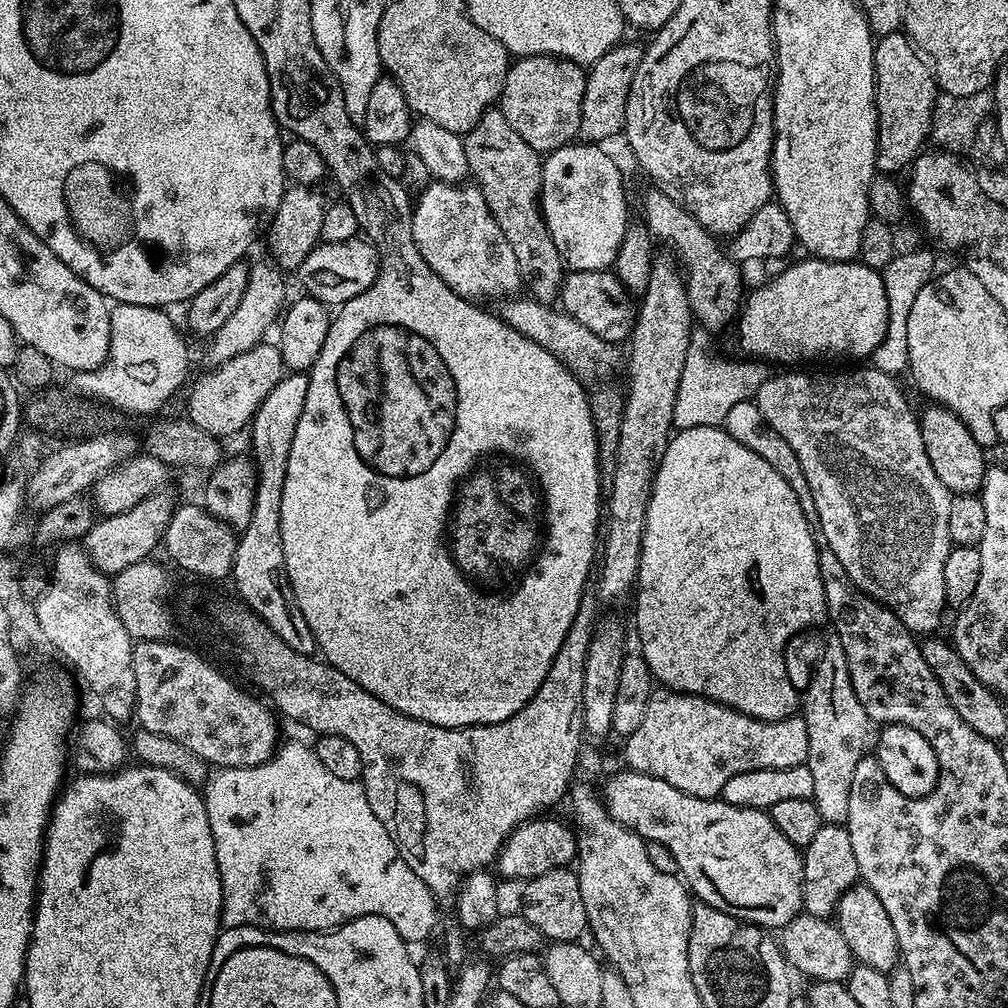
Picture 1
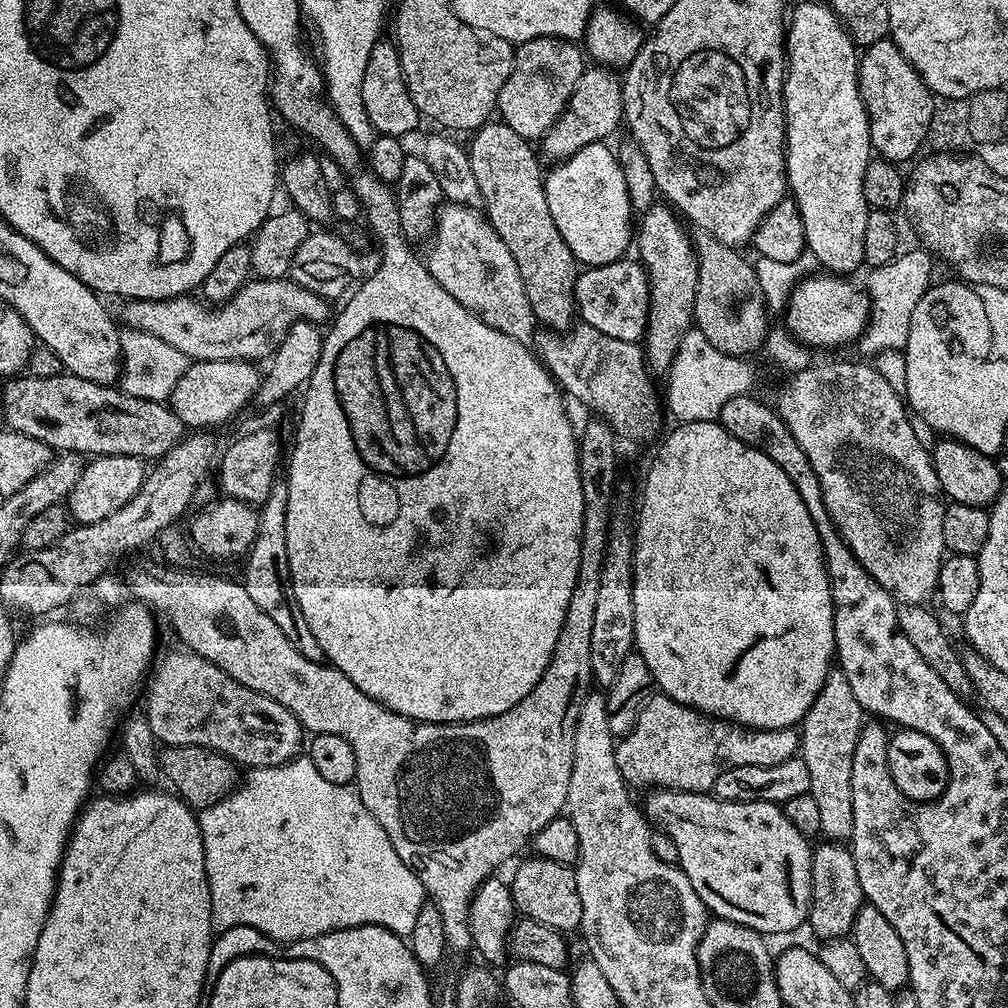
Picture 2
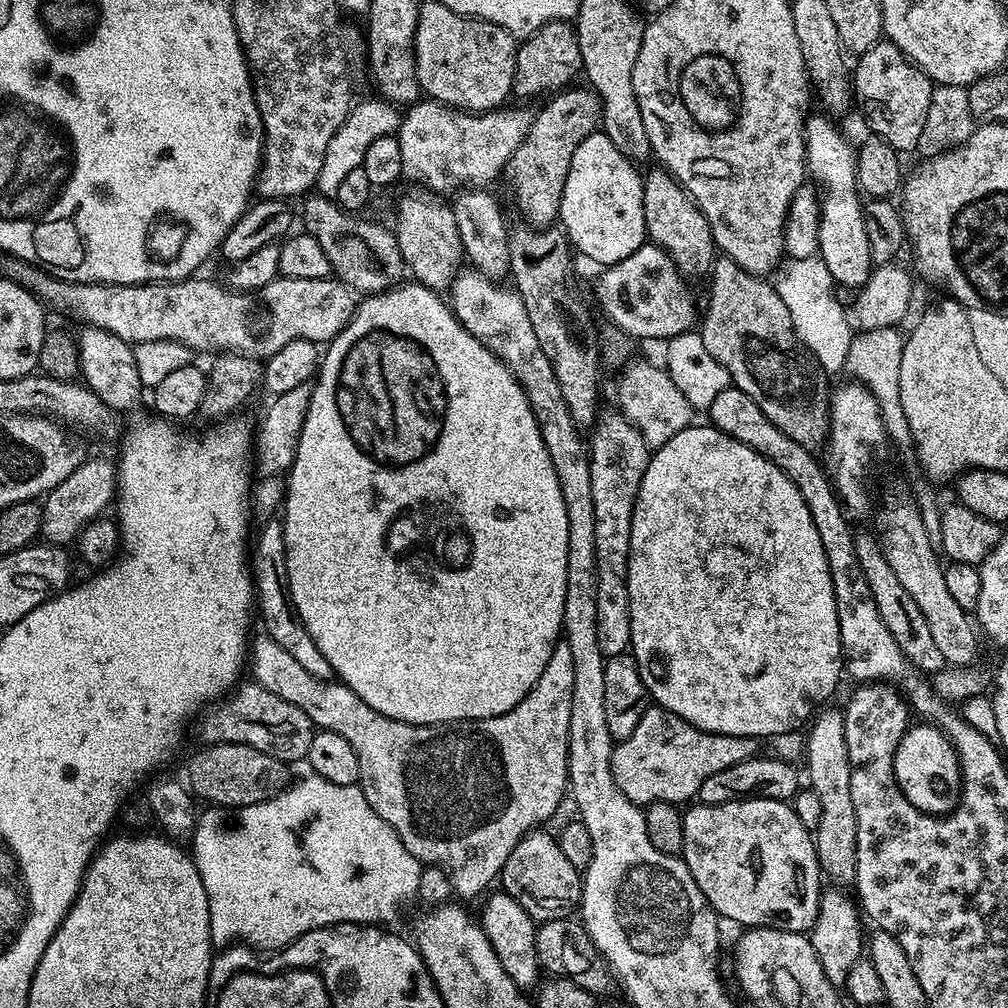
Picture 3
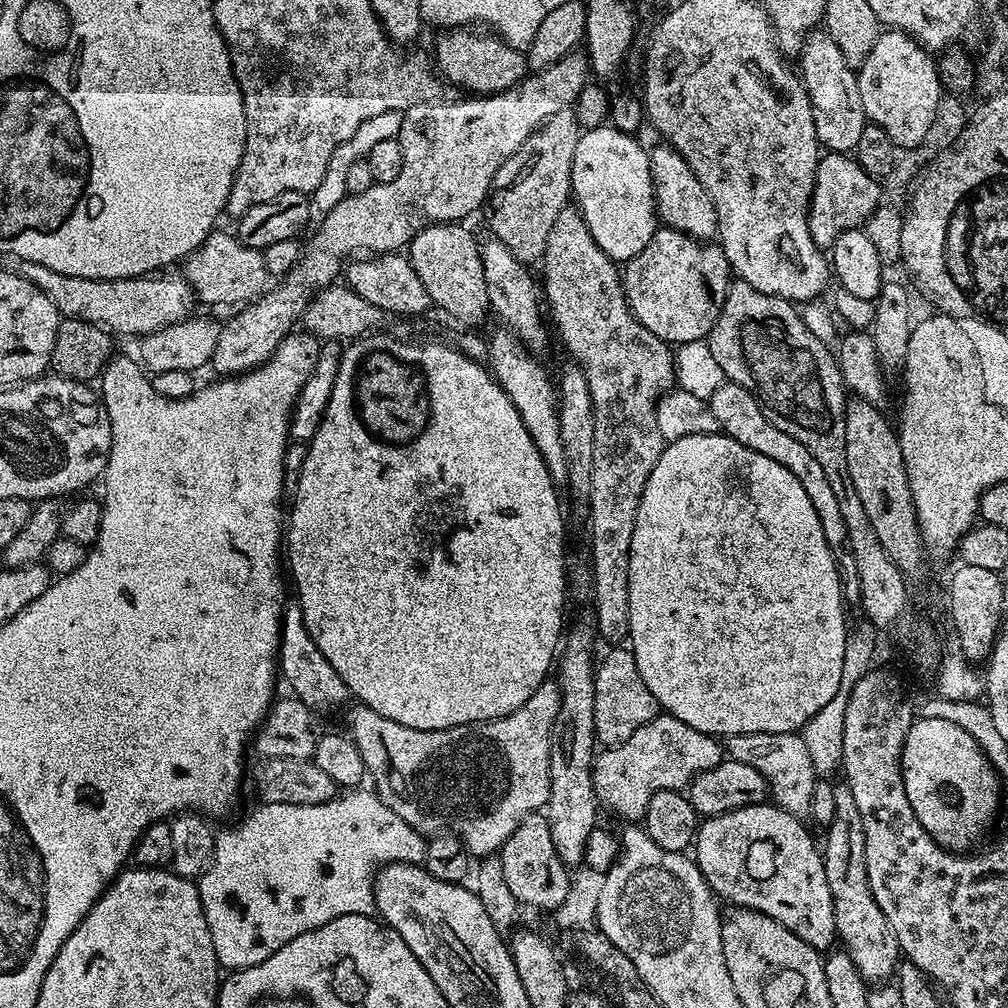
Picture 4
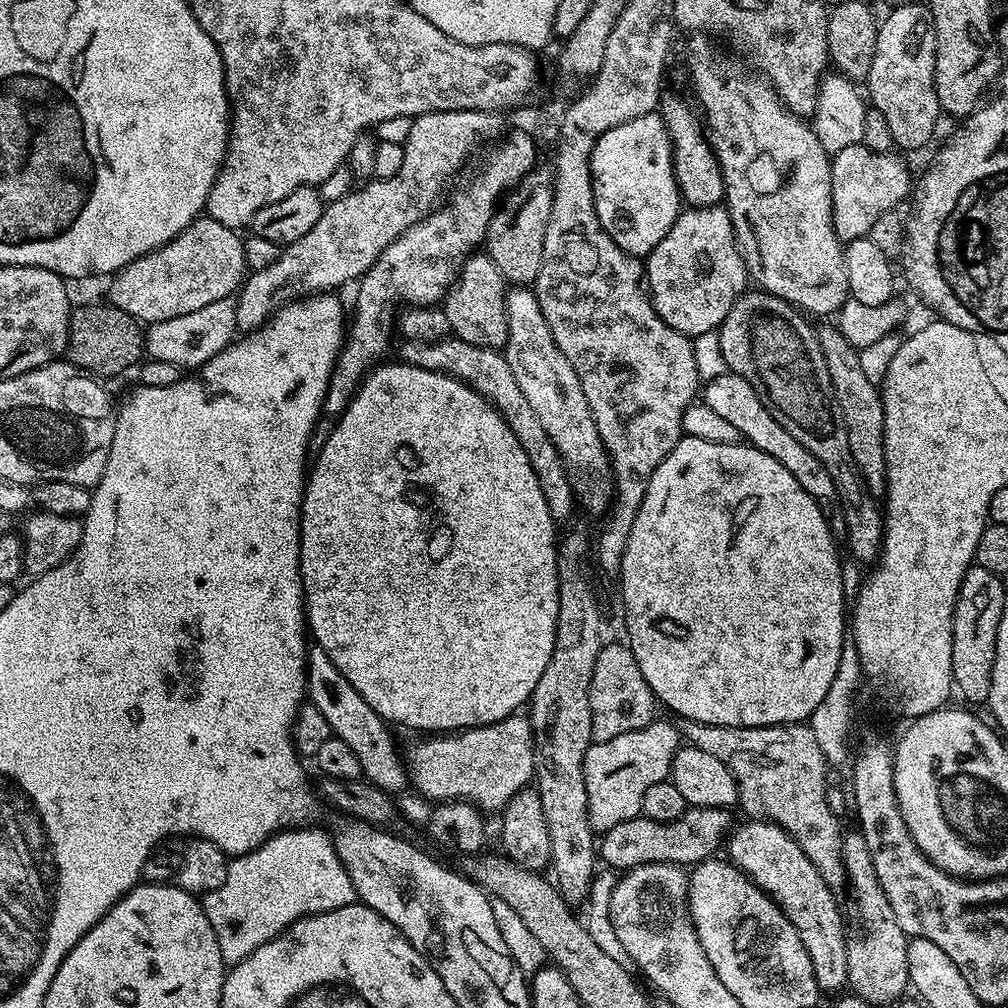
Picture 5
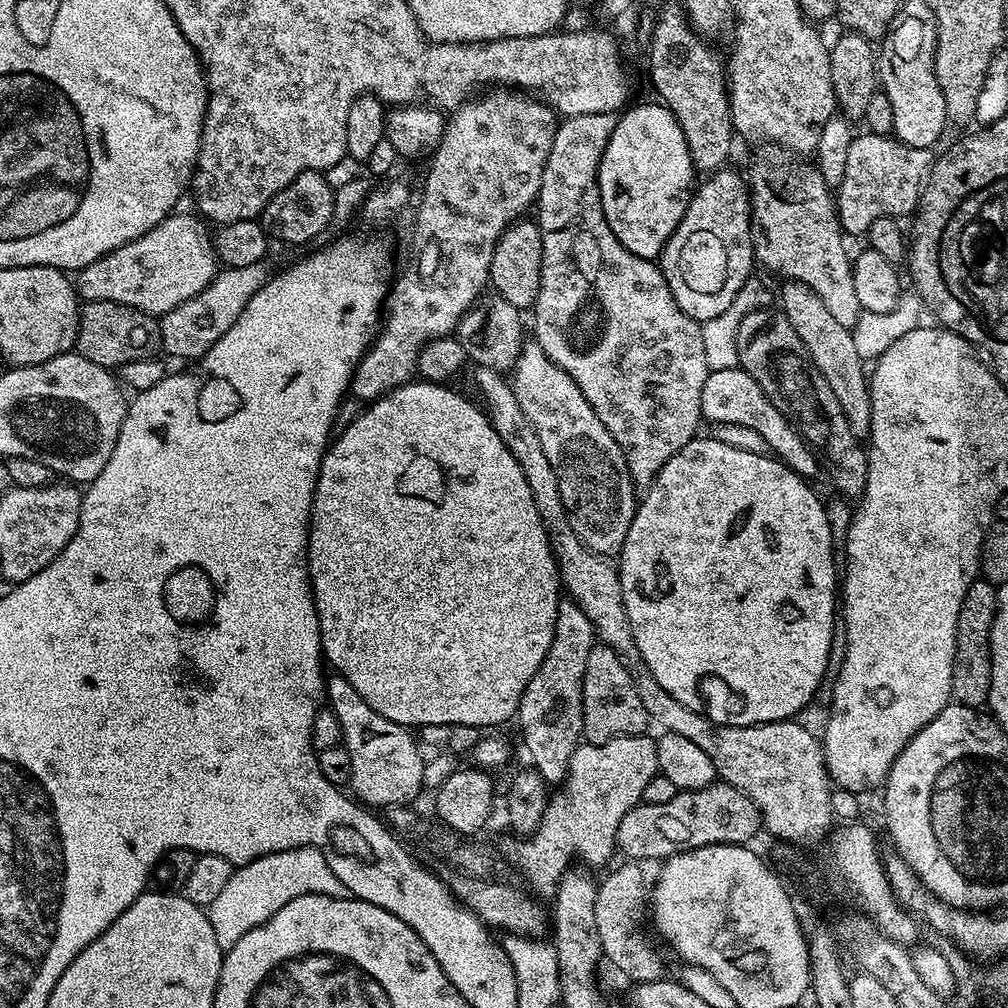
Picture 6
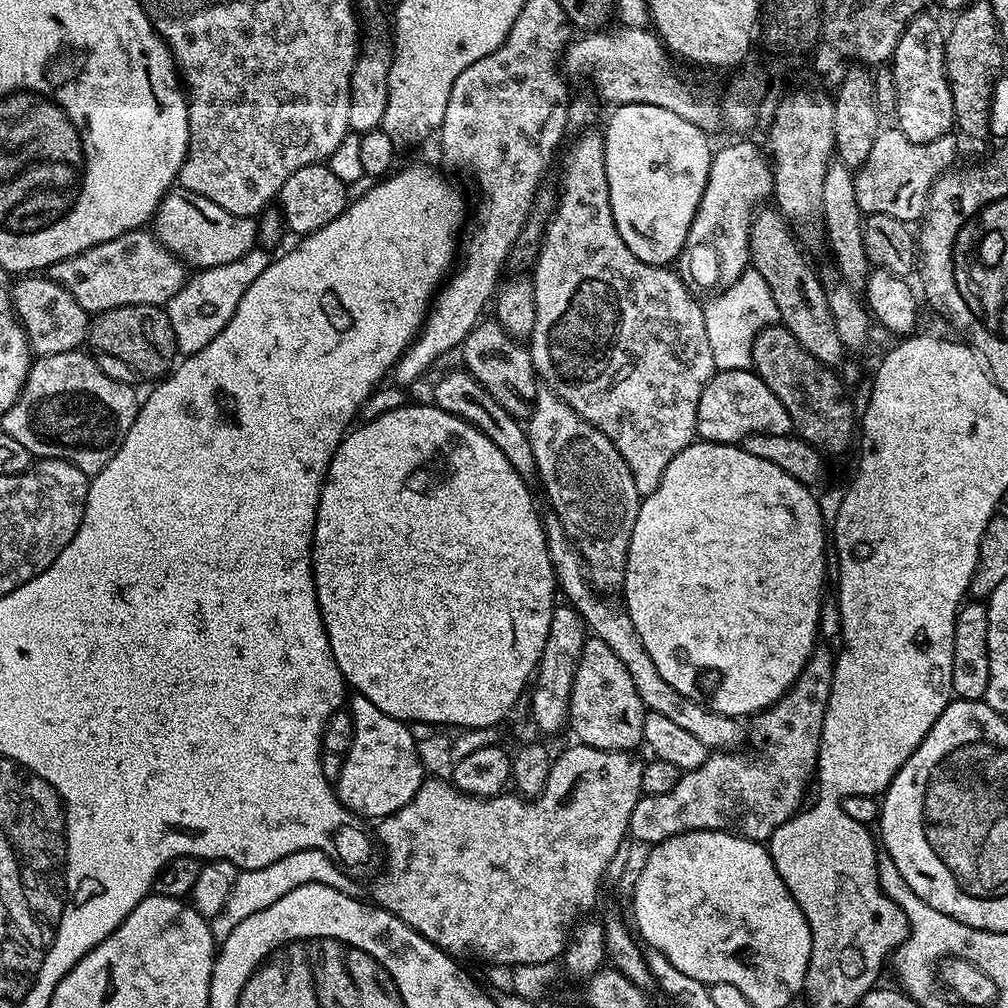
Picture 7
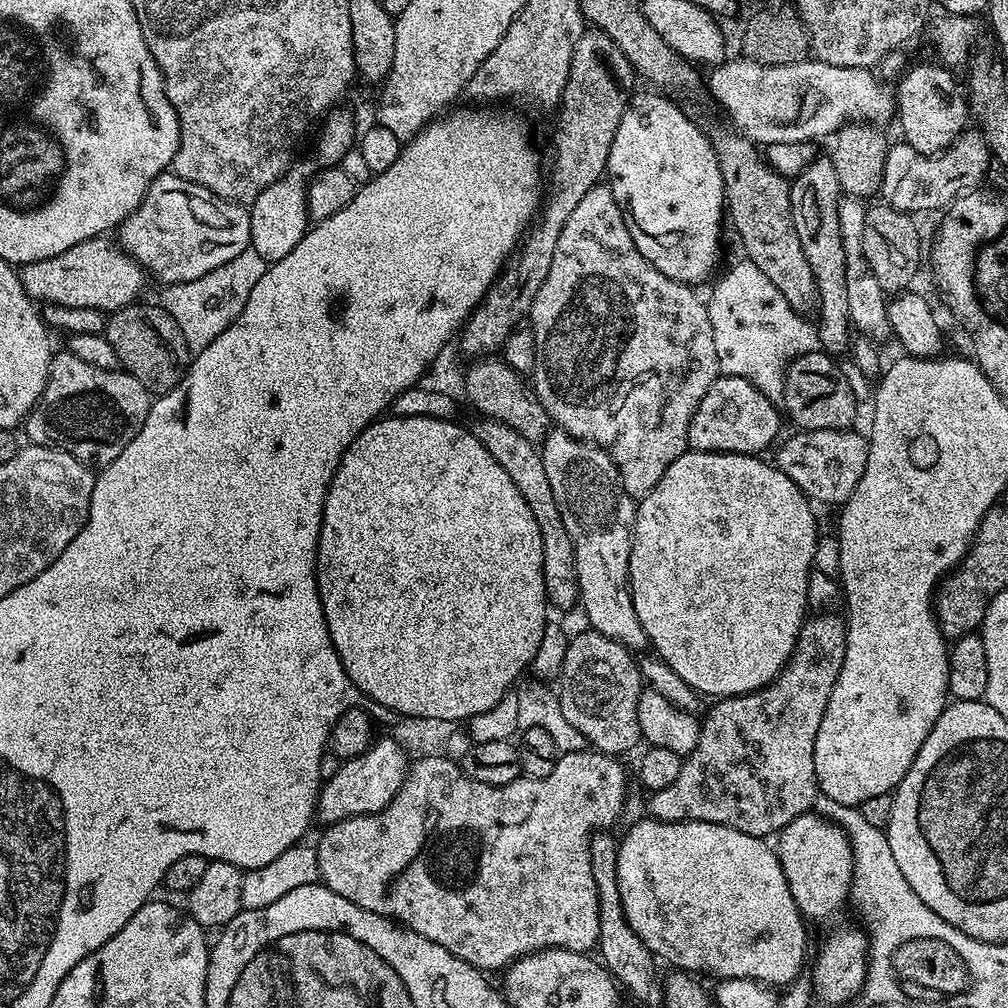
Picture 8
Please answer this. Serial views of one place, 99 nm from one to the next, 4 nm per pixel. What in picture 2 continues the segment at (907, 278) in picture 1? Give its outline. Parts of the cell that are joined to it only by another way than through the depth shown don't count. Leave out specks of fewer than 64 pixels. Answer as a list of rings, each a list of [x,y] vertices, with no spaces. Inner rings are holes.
[[[922,248],[903,251],[885,266],[869,271],[866,291],[869,296],[870,313],[868,326],[856,342],[856,347],[866,356],[874,358],[886,350],[901,351],[910,332],[910,319],[922,294],[932,284],[931,253]]]

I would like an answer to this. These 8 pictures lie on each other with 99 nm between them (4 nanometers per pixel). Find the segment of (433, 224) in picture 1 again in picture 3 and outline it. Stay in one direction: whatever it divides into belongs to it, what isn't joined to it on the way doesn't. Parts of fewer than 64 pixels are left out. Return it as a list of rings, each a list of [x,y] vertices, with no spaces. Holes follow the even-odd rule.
[[[477,270],[469,271],[457,272],[450,289],[450,307],[456,313],[456,321],[507,364],[530,402],[532,413],[540,424],[540,433],[544,435],[544,441],[550,450],[551,461],[554,462],[566,501],[570,530],[568,552],[576,552],[576,548],[594,548],[594,504],[588,456],[590,448],[585,437],[584,440],[580,437],[583,435],[574,418],[570,418],[566,398],[562,398],[562,386],[554,376],[554,366],[550,358],[542,354],[542,346],[538,346],[530,314],[526,314],[526,306],[515,287],[503,288],[500,285],[503,283],[497,282],[493,277]]]

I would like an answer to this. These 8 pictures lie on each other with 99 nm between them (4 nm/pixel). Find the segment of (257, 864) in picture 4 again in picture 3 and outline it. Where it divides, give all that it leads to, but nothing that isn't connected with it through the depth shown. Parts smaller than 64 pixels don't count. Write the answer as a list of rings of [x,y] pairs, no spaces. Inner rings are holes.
[[[308,774],[305,780],[291,783],[284,791],[277,796],[271,796],[268,800],[263,800],[257,804],[251,804],[245,808],[235,809],[231,814],[221,814],[216,810],[208,812],[199,817],[196,822],[196,831],[190,837],[190,855],[198,866],[198,874],[202,878],[202,886],[206,886],[206,898],[208,899],[208,909],[210,910],[210,934],[213,945],[217,949],[223,950],[235,945],[237,941],[251,946],[257,950],[279,950],[294,942],[302,934],[310,930],[325,928],[331,924],[351,924],[353,926],[388,926],[392,919],[404,908],[407,900],[417,899],[416,891],[422,865],[419,860],[406,850],[402,838],[398,838],[396,833],[388,823],[382,819],[366,802],[366,794],[360,784],[350,786],[334,786],[334,782],[326,782],[326,778],[315,774]]]

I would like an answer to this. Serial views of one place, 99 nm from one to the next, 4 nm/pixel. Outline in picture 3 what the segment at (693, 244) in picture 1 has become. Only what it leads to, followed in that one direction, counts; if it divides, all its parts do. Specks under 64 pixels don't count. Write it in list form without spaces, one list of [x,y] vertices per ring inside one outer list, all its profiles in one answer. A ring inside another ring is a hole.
[[[723,254],[712,261],[711,280],[708,309],[703,309],[698,324],[706,351],[728,371],[738,390],[758,402],[758,410],[782,434],[794,438],[798,446],[819,453],[828,439],[829,377],[819,361],[800,344],[786,304],[765,277],[742,270],[738,262]]]

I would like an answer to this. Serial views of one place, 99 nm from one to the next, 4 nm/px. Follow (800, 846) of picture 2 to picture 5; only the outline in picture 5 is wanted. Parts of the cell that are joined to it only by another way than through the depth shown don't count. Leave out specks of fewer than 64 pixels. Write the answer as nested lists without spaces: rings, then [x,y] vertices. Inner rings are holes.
[[[751,818],[737,823],[731,829],[726,840],[727,859],[735,864],[740,871],[744,872],[760,889],[772,899],[786,914],[786,918],[798,930],[798,938],[802,938],[802,946],[806,946],[806,954],[810,954],[810,962],[814,966],[816,981],[821,993],[836,994],[847,985],[846,954],[848,953],[849,937],[844,936],[844,916],[836,905],[837,893],[829,888],[828,883],[814,870],[814,862],[802,854],[802,848],[786,830],[782,830],[777,824],[771,824],[769,820],[754,820]]]

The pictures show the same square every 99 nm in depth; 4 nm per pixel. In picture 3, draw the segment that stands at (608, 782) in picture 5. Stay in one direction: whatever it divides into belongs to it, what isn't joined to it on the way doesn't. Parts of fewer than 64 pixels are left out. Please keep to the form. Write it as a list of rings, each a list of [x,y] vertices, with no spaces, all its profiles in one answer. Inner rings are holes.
[[[650,706],[642,714],[638,726],[634,726],[634,734],[613,747],[614,782],[618,782],[618,790],[635,804],[647,806],[661,800],[680,806],[683,800],[699,797],[702,782],[706,782],[710,774],[718,774],[718,770],[727,770],[729,766],[738,766],[738,762],[751,760],[758,752],[756,744],[751,736],[703,732],[678,718],[678,714]]]

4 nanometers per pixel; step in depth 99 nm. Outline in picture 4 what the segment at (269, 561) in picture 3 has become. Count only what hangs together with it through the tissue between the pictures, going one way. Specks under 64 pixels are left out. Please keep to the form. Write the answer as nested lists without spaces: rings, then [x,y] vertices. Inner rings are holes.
[[[292,602],[285,607],[280,621],[280,650],[278,653],[278,668],[288,679],[288,684],[293,688],[295,699],[303,702],[307,708],[317,713],[332,708],[335,704],[344,704],[350,700],[350,693],[346,682],[342,682],[342,674],[326,662],[326,654],[318,650],[318,642],[310,638],[310,630],[306,630],[304,615],[299,603]]]

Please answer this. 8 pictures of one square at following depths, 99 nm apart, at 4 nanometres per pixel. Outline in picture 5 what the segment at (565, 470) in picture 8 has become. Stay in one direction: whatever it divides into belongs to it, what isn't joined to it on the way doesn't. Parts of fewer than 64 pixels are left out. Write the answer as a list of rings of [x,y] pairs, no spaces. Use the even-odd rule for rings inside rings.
[[[512,286],[507,289],[506,322],[508,340],[504,343],[502,351],[506,362],[510,362],[510,370],[514,370],[518,387],[530,402],[534,414],[538,414],[546,434],[550,434],[550,442],[554,442],[562,458],[564,469],[568,472],[568,480],[572,483],[573,493],[578,497],[579,507],[581,504],[590,515],[603,517],[611,509],[616,494],[616,477],[612,470],[612,460],[598,434],[598,426],[592,417],[590,402],[586,402],[586,394],[582,394],[582,382],[578,382],[578,374],[574,374],[574,366],[570,366],[566,354],[558,350],[558,342],[554,342],[554,334],[550,334],[550,326],[546,326],[542,306],[538,306],[538,298],[531,287]]]

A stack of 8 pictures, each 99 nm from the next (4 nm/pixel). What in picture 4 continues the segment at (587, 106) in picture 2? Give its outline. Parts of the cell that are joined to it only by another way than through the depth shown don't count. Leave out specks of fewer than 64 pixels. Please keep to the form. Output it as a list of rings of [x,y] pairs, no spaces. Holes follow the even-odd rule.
[[[572,108],[554,114],[544,121],[536,131],[518,146],[518,150],[500,167],[500,172],[492,179],[492,191],[486,201],[488,224],[492,227],[491,235],[502,241],[506,250],[518,258],[518,262],[529,266],[543,261],[546,242],[550,238],[550,230],[554,230],[554,222],[558,222],[558,214],[569,207],[572,196],[572,167],[574,166],[574,150],[578,147],[578,138],[582,131],[580,120]]]

